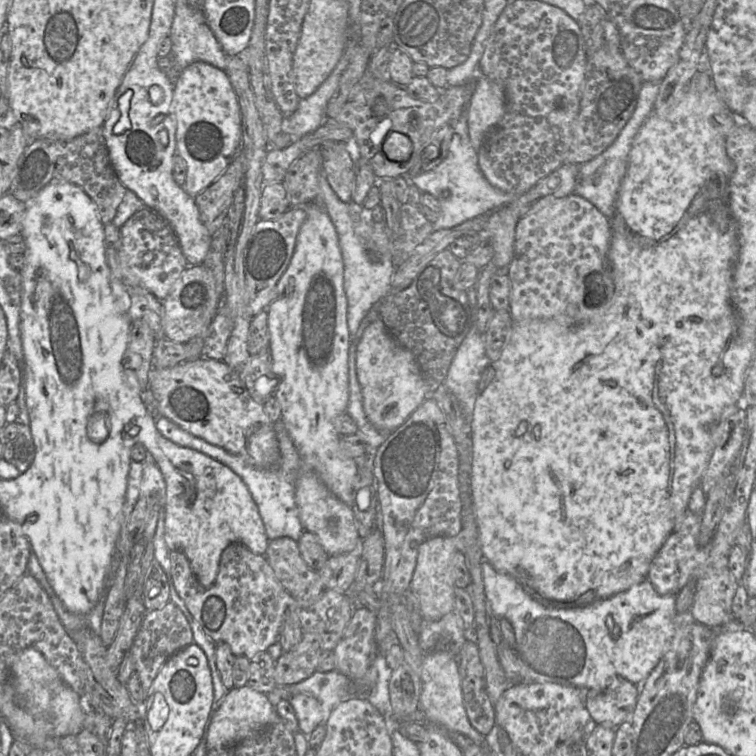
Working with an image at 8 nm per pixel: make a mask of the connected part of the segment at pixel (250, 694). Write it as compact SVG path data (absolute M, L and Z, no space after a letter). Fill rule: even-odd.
M249 686L233 687L227 690L222 701L215 705L207 727L206 748L215 750L227 747L246 739L253 733L279 719L275 703L265 693Z

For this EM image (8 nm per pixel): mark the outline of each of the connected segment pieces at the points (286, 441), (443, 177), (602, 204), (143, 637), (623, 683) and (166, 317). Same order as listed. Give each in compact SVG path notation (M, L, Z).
M164 416L156 418L156 428L162 436L171 442L201 452L235 472L247 486L258 508L266 536L269 540L279 537L288 537L296 542L299 540L304 532L304 528L299 518L299 511L295 500L295 489L297 476L302 470L302 463L298 451L281 419L274 423L274 430L280 450L280 460L275 467L269 469L261 469L248 464L242 457L192 435Z
M468 106L455 123L446 158L432 170L409 178L421 192L431 194L440 203L441 214L432 224L434 231L453 228L479 215L489 214L519 197L493 187L481 173L477 151L473 148L468 133Z
M643 82L634 112L616 140L603 153L580 166L574 194L587 199L609 220L615 214L618 192L627 170L629 154L634 140L654 111L659 88L659 82Z
M172 602L163 608L147 611L131 646L134 671L146 695L162 665L175 653L194 642L192 629L182 611Z
M615 677L603 689L586 692L586 709L595 724L618 727L629 714L633 714L641 685Z
M204 265L187 266L174 283L163 306L164 337L177 343L187 343L203 337L218 310L218 294L212 274Z

